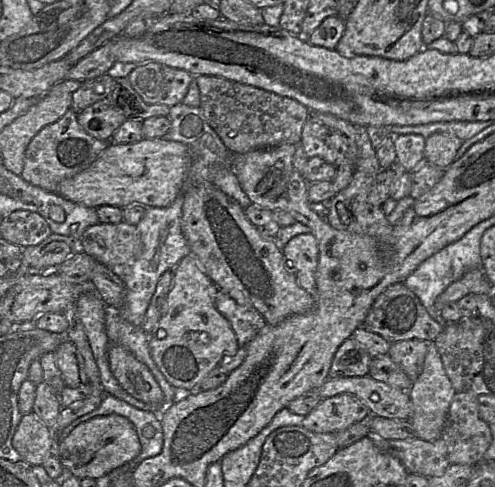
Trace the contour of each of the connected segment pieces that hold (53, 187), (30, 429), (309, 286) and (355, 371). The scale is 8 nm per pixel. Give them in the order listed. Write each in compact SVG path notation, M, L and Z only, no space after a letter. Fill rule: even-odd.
M70 108L58 121L43 127L25 150L21 177L30 184L56 193L58 185L86 169L111 143L96 139L86 133L77 120L77 113Z
M33 412L24 414L12 439L22 460L31 466L42 466L55 452L56 435Z
M312 233L293 237L283 248L286 265L292 271L298 284L309 294L316 294L316 270L319 260L319 246Z
M354 338L346 339L337 349L328 378L361 377L369 374L373 357Z

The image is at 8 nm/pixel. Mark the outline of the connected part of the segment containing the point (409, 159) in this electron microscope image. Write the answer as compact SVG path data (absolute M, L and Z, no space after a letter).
M399 134L394 136L397 164L406 172L413 172L424 161L426 138L420 134Z

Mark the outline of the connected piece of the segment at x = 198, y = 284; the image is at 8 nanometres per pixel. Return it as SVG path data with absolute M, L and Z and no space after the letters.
M192 252L173 269L166 309L157 323L157 330L165 330L166 337L159 339L156 331L150 338L149 347L157 367L178 391L196 391L199 383L222 359L235 354L240 347L229 321L215 305L218 290Z

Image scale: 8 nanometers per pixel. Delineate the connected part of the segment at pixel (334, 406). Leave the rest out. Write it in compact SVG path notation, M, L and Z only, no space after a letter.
M343 393L322 399L301 426L315 433L337 433L369 414L369 408L358 397Z

